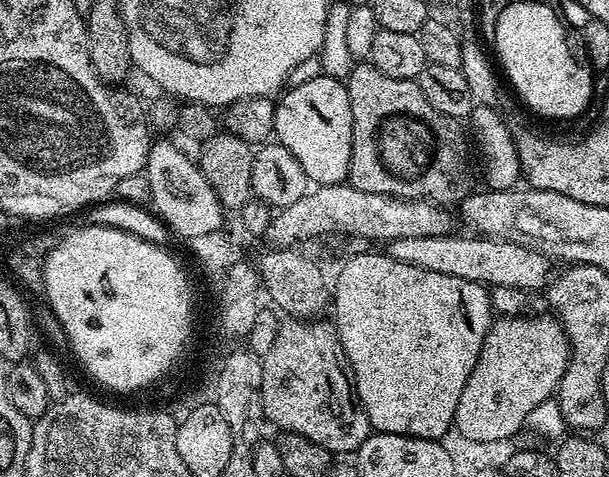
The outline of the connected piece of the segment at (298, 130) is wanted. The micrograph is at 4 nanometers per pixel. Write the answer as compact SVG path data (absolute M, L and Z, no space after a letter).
M321 76L297 86L289 85L275 103L273 131L275 141L285 146L296 157L298 164L302 164L302 172L306 172L309 183L317 187L338 185L347 179L352 163L352 105L347 85L341 79Z

